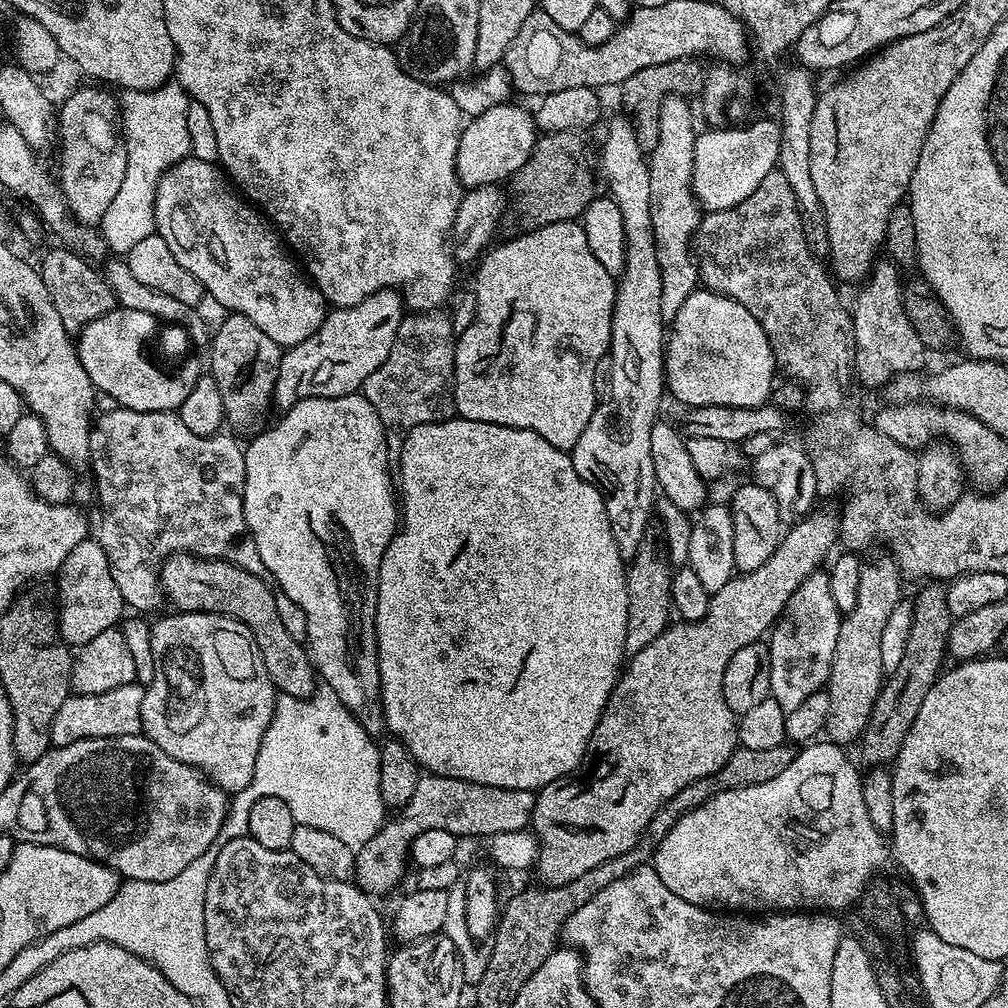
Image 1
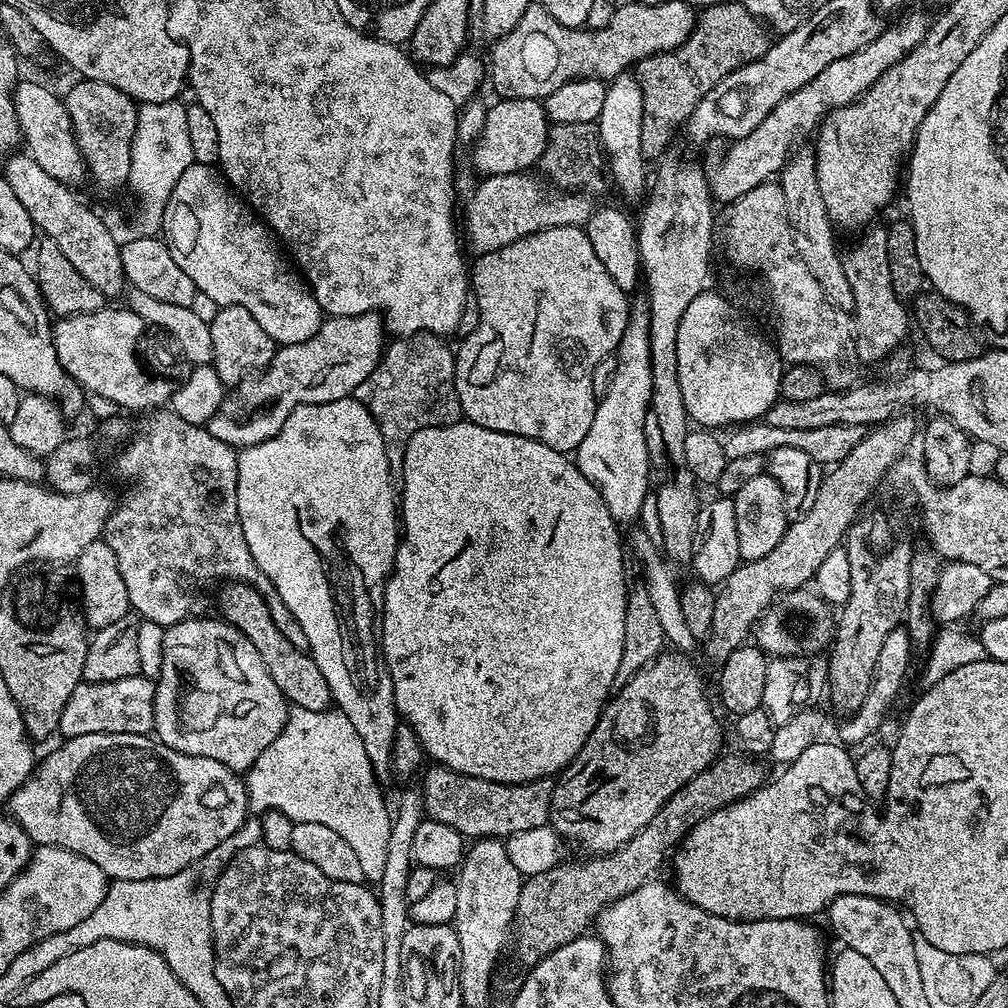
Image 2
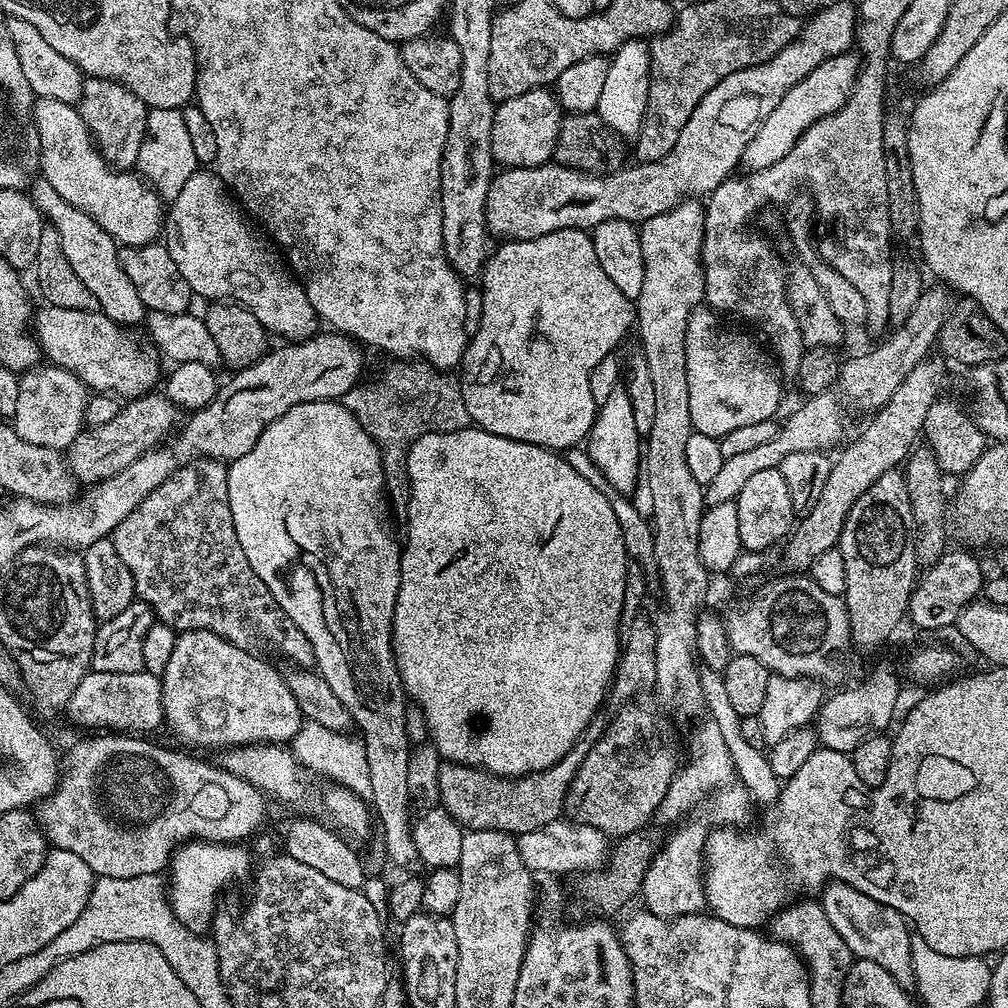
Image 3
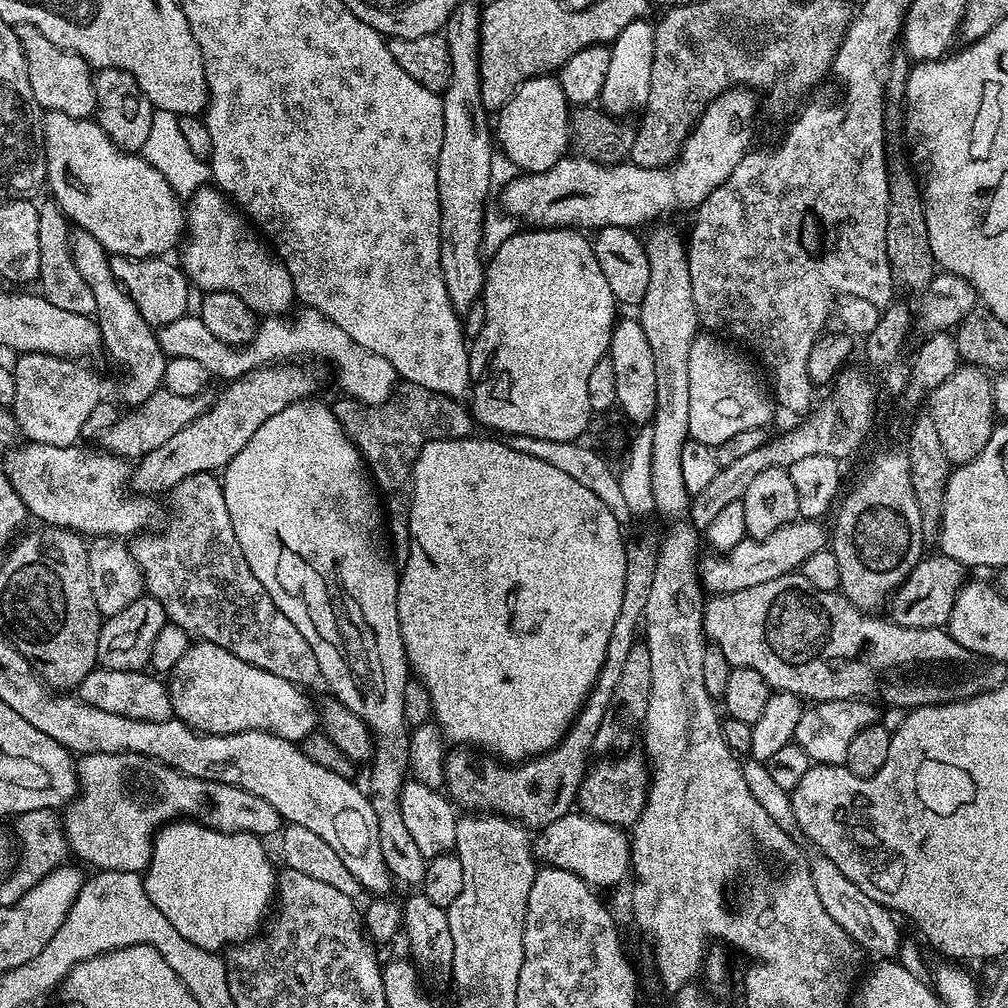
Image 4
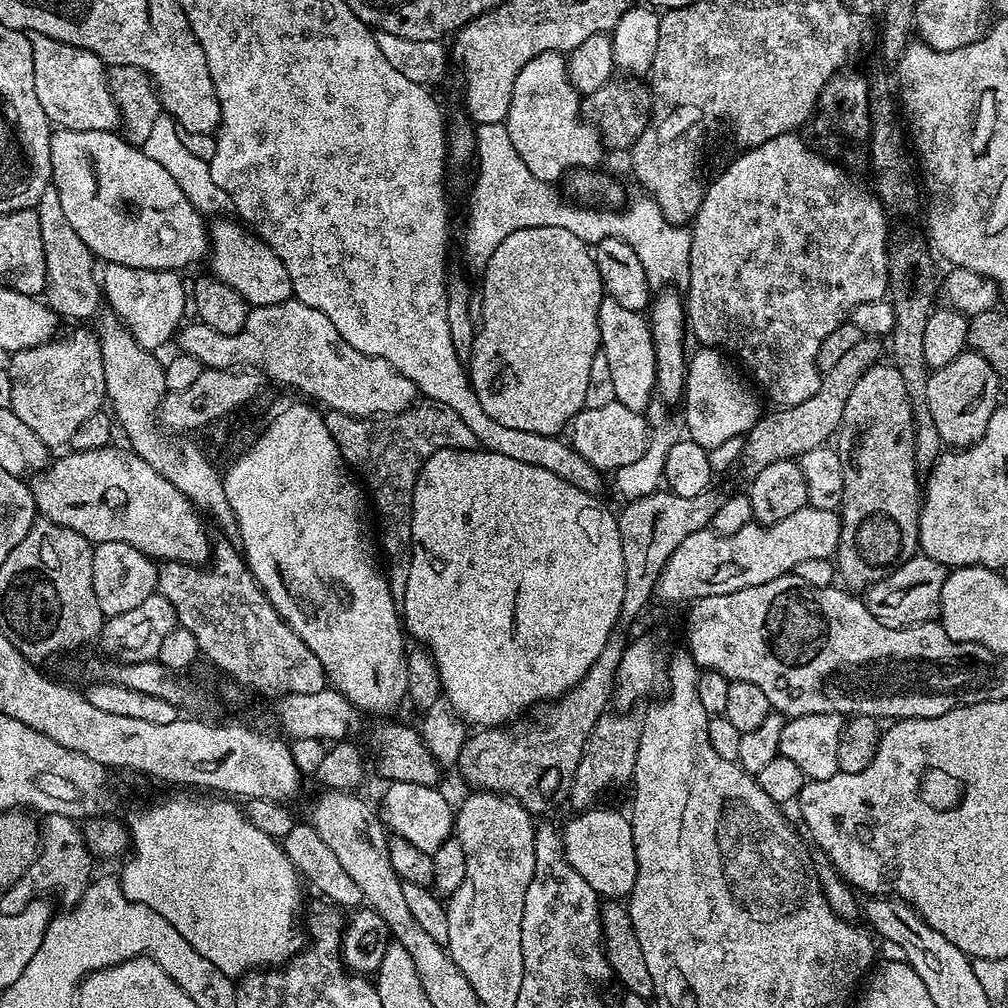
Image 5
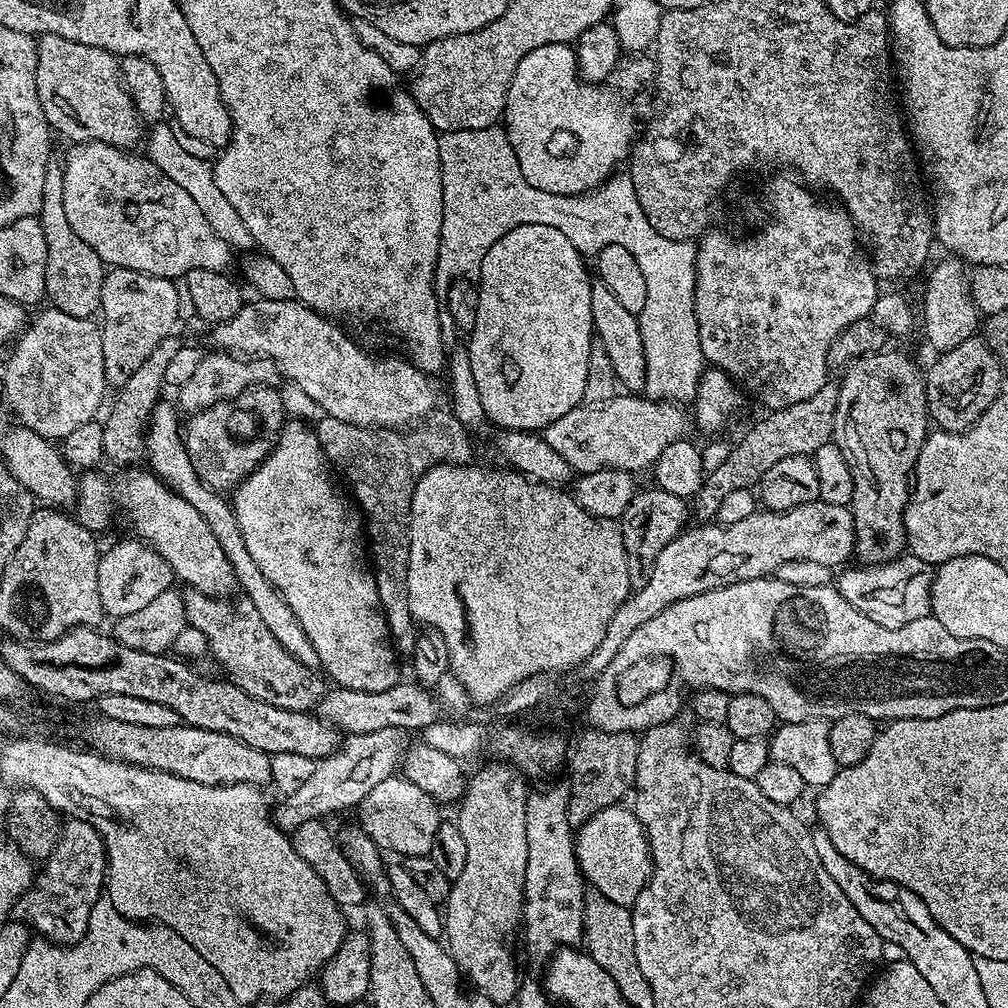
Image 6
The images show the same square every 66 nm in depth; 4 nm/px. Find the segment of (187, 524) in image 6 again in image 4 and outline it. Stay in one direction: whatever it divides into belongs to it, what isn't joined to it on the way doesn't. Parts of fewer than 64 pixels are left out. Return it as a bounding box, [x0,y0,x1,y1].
[2,442,155,538]

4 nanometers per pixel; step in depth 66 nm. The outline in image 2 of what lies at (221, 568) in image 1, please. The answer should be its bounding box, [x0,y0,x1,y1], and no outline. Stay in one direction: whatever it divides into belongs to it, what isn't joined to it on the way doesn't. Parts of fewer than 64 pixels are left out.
[219,582,333,711]

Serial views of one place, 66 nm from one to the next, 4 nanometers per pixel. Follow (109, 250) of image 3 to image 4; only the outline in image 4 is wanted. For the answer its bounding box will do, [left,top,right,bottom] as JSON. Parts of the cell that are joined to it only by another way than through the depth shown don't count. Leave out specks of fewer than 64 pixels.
[70,231,166,406]

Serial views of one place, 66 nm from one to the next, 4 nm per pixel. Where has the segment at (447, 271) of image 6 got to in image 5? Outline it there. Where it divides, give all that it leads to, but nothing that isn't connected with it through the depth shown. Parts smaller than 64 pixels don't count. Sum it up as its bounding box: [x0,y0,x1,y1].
[464,123,692,285]

